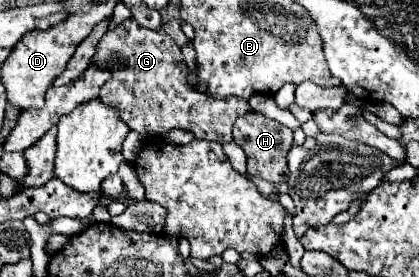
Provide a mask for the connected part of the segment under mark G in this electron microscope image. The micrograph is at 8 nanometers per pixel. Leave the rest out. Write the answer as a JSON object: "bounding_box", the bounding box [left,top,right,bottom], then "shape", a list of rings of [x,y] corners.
{"bounding_box":[90,18,250,144],"shape":[[[132,18],[124,20],[114,30],[108,30],[98,42],[90,64],[110,70],[112,74],[100,90],[100,100],[116,108],[120,112],[118,118],[144,138],[162,136],[180,128],[192,132],[198,140],[228,144],[236,118],[250,112],[250,104],[242,98],[230,96],[226,100],[214,100],[190,86],[190,70],[178,44],[174,44],[164,30],[146,30]]]}

